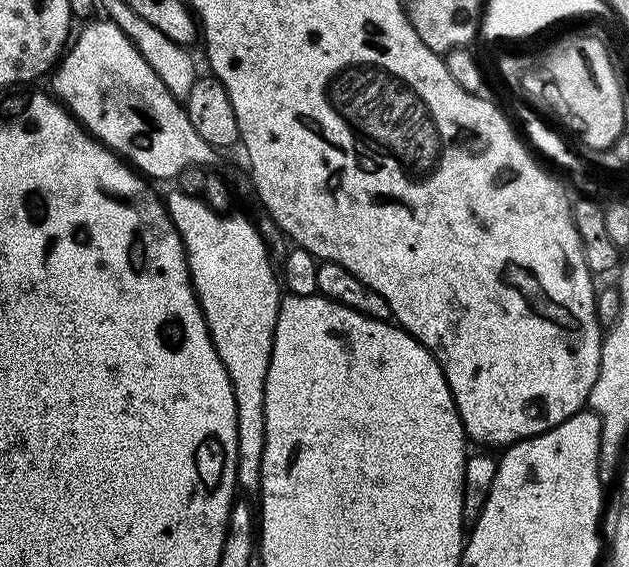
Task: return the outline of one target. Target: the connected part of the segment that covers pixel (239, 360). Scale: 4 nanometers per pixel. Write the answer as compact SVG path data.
M172 190L169 214L187 254L195 298L211 330L211 340L229 373L233 397L239 402L239 466L237 483L258 492L265 453L265 381L277 325L281 279L271 268L263 235L243 215L220 213L202 198Z

